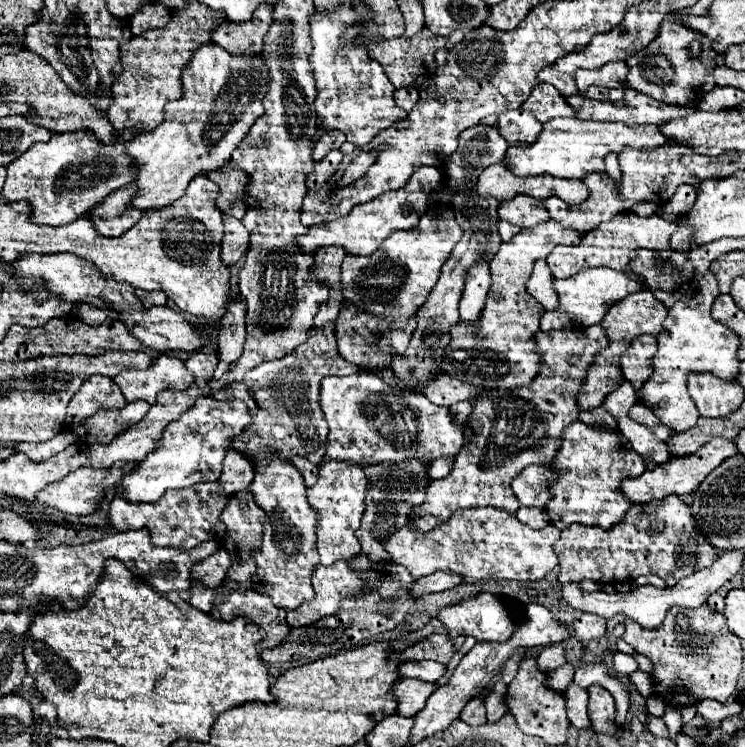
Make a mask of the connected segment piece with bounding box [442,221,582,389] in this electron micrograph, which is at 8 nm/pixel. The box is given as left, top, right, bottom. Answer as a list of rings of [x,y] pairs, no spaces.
[[[554,221],[540,223],[530,229],[522,229],[508,243],[500,245],[500,251],[490,261],[492,285],[486,307],[476,325],[460,321],[452,327],[452,341],[446,347],[442,367],[462,383],[480,385],[486,389],[516,389],[526,387],[540,369],[540,355],[534,345],[534,333],[540,331],[540,317],[544,309],[526,291],[526,281],[532,273],[536,259],[546,259],[556,245],[578,245],[582,239],[574,229],[562,229]]]

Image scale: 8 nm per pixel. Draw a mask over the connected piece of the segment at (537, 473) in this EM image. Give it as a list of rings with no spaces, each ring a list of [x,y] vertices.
[[[530,465],[512,481],[512,489],[522,505],[544,507],[552,497],[550,481],[558,481],[558,473],[550,465]]]

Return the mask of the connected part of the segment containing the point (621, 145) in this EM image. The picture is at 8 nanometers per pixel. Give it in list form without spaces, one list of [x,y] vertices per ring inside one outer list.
[[[552,119],[544,123],[544,129],[538,141],[530,147],[508,147],[506,163],[518,175],[554,175],[554,177],[586,177],[588,173],[606,173],[604,159],[608,153],[620,153],[626,147],[632,149],[658,149],[662,145],[672,143],[658,127],[654,125],[626,125],[618,123],[604,123],[604,121],[580,121],[580,119]]]

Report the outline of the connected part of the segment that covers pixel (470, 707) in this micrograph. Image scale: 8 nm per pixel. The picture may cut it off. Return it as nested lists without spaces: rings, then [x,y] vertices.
[[[474,697],[466,703],[460,719],[468,725],[482,725],[486,723],[486,707],[484,707],[484,699],[480,697]]]

